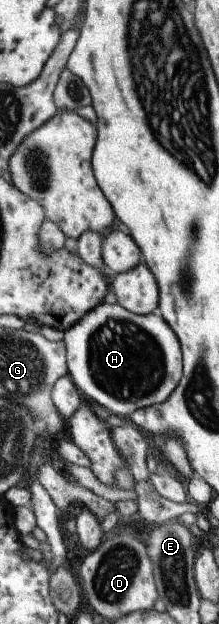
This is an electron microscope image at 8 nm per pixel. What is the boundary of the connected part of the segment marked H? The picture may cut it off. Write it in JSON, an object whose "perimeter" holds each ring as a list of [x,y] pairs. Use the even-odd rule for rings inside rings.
{"perimeter":[[[98,304],[62,331],[67,375],[83,399],[123,419],[140,408],[161,404],[182,375],[180,346],[157,315],[134,315],[120,306]]]}

